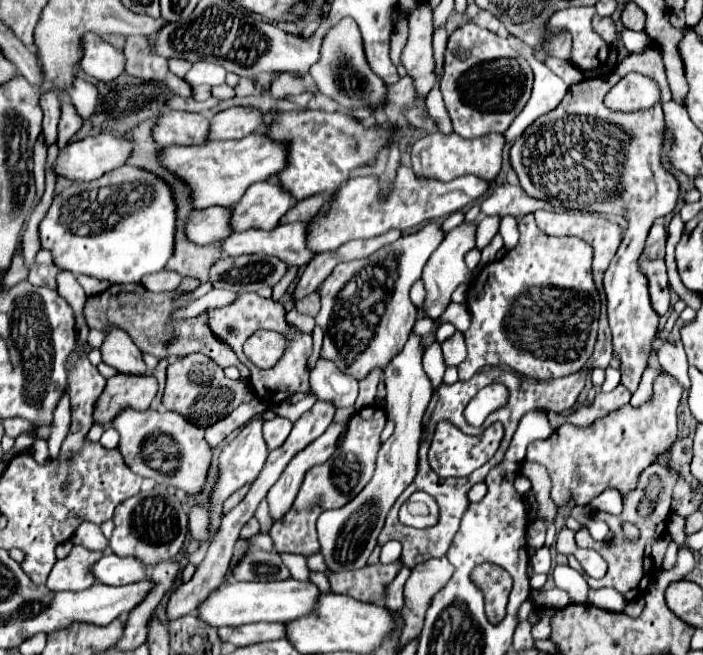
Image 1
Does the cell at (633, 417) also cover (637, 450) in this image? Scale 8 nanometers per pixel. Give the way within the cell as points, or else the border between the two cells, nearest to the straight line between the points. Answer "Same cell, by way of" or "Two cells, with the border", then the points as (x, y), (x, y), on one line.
Same cell, by way of (633, 434)

